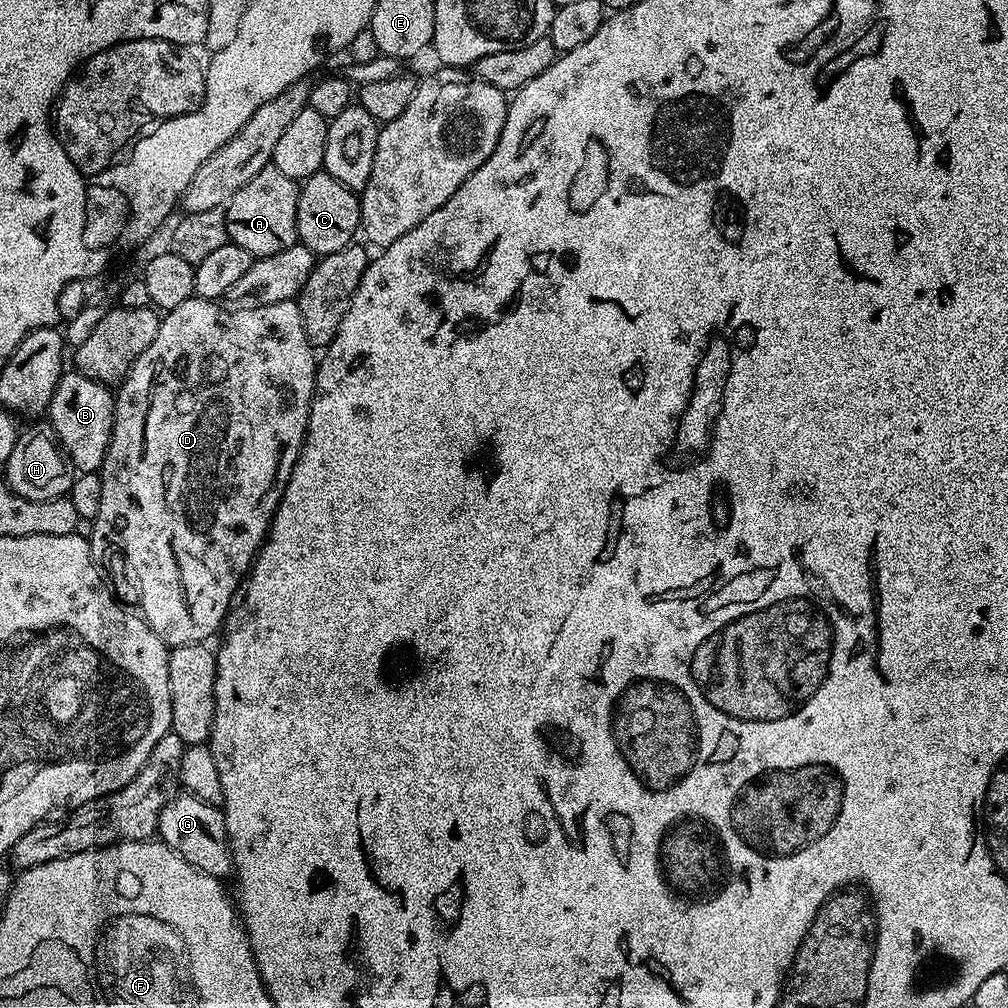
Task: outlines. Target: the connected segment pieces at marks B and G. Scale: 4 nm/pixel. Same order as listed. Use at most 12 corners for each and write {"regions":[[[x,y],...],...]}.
{"regions":[[[61,376],[47,423],[77,473],[99,472],[113,389]],[[177,794],[160,843],[217,878],[233,875],[223,811]]]}

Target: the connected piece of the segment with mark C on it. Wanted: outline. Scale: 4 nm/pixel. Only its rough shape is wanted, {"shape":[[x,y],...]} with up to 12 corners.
{"shape":[[326,171],[299,185],[296,239],[317,257],[353,243],[360,198]]}

